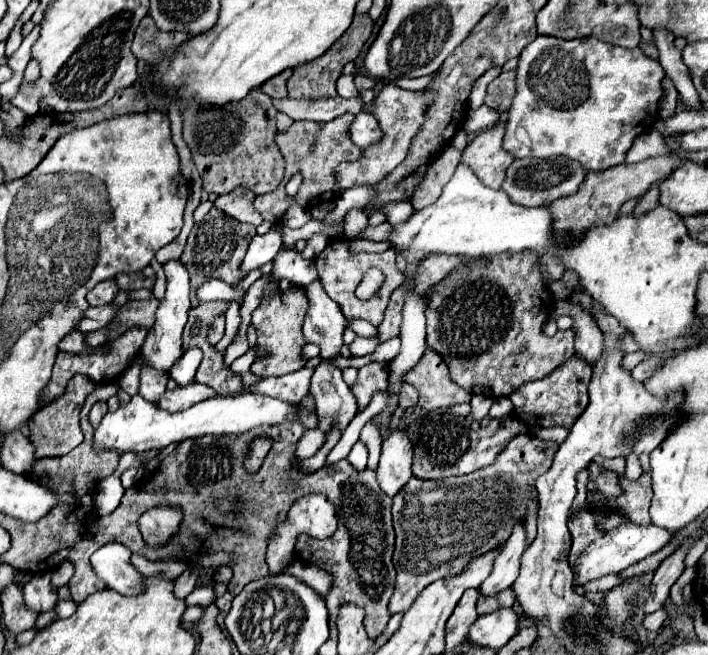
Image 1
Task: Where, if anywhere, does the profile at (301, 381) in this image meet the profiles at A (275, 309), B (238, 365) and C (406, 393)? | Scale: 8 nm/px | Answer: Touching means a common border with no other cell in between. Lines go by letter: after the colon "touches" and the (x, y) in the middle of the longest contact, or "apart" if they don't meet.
A: touches (282, 375)
B: touches (253, 384)
C: apart

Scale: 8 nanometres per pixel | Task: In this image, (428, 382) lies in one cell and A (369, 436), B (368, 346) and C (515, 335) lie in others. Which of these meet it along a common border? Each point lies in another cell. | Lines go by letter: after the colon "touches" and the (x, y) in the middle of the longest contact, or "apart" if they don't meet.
A: apart
B: apart
C: touches (438, 353)

